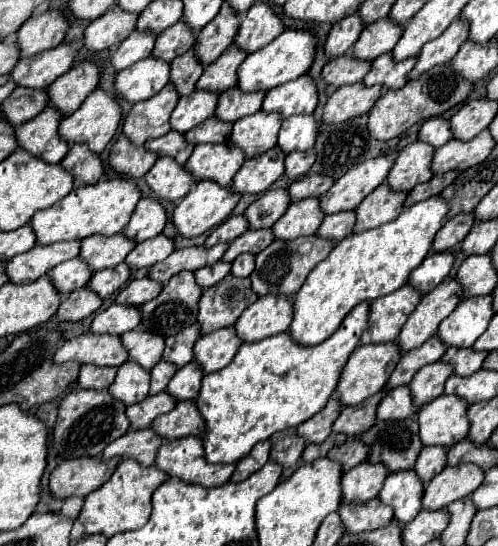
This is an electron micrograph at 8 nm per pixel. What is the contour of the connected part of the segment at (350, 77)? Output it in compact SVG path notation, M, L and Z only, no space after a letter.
M344 53L340 57L330 59L322 69L322 79L328 85L342 87L350 83L358 83L364 79L364 75L370 71L370 61L362 61L356 57L350 57L350 53Z

